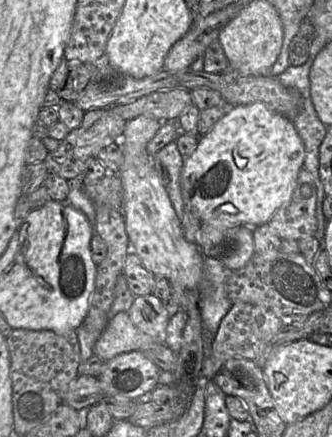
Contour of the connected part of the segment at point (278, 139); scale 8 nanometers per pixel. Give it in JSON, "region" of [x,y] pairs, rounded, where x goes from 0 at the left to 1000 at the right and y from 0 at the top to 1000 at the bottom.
{"region":[[[783,233],[678,247],[678,261],[627,304],[599,314],[587,346],[554,368],[542,403],[548,451],[605,508],[672,519],[777,519],[877,455],[916,364],[913,323],[864,268]]]}

